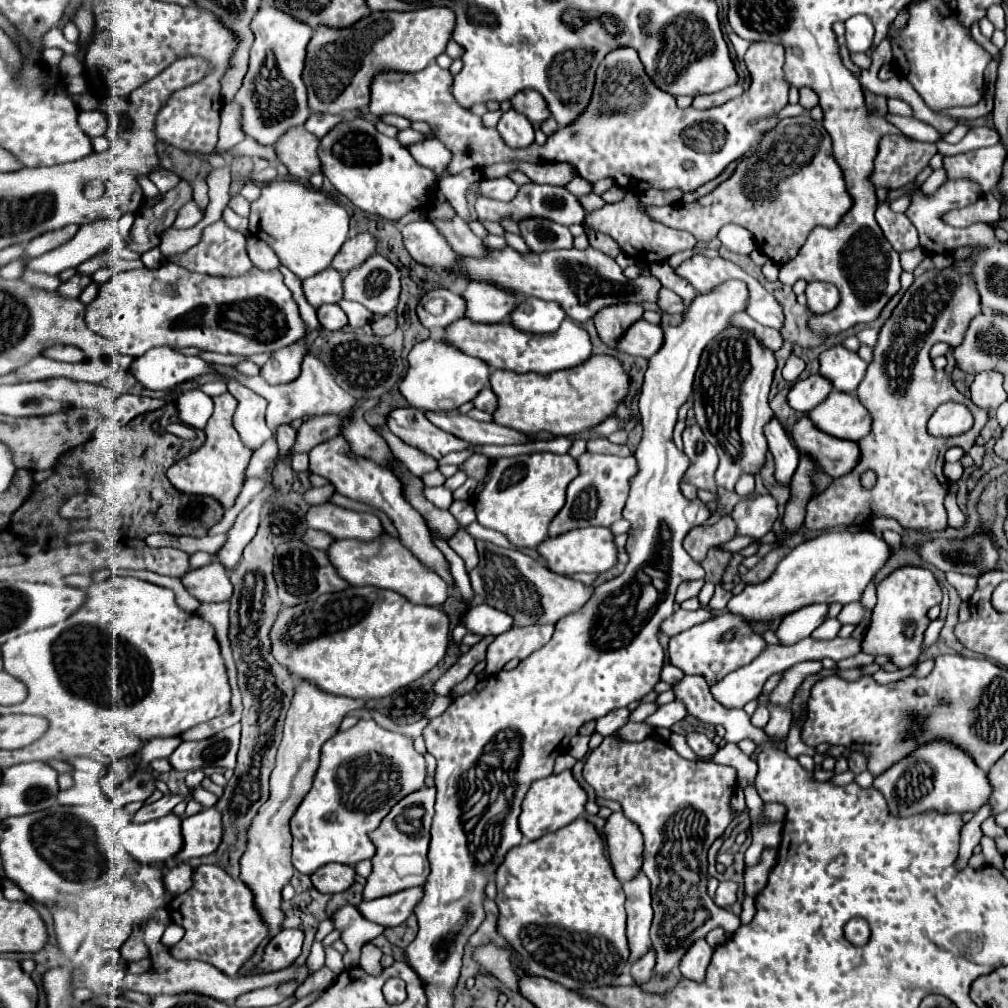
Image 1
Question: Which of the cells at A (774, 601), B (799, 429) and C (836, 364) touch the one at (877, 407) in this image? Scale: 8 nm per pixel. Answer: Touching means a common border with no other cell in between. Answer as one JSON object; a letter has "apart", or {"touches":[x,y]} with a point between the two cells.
{"A":{"touches":[830,529]},"B":{"touches":[855,465]},"C":{"touches":[862,378]}}

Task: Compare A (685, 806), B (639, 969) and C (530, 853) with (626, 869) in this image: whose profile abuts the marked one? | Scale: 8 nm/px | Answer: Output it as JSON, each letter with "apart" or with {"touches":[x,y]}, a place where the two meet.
{"A":{"touches":[642,837]},"B":"apart","C":{"touches":[613,871]}}

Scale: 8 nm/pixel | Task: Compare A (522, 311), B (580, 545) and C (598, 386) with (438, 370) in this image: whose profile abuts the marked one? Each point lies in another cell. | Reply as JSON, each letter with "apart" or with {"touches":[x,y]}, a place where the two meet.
{"A":"apart","B":"apart","C":{"touches":[488,377]}}

